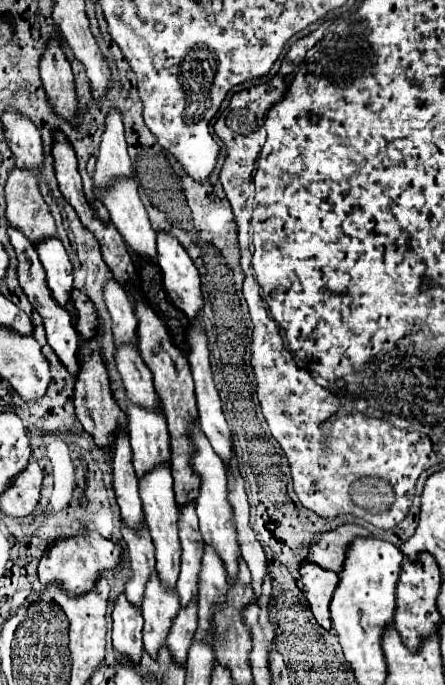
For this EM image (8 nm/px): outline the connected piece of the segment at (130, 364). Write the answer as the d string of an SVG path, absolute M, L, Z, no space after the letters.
M132 345L116 349L116 365L130 401L136 405L154 405L154 401L158 401L150 369L146 369L140 353Z

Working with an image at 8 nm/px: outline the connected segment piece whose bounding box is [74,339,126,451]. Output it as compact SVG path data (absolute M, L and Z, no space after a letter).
M98 339L84 341L80 347L80 375L76 379L76 393L74 393L74 405L76 405L76 417L86 429L86 433L92 435L96 447L110 451L114 447L114 429L126 431L126 413L116 405L112 391L110 391L110 381L106 373L106 365L100 357L100 347Z

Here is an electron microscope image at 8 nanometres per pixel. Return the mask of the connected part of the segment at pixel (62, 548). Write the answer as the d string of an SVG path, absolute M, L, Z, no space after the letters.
M86 531L82 537L72 539L60 539L54 545L50 545L40 559L38 565L38 577L44 587L58 585L62 591L66 591L70 597L80 597L94 589L98 577L104 571L116 571L122 561L122 547L116 541L108 541L100 537L96 531Z

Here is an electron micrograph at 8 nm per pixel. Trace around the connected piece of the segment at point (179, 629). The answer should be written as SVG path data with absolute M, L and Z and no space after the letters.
M192 603L186 609L180 609L168 635L168 651L180 667L186 667L186 649L190 649L190 641L196 633L196 627L198 627L198 607Z

